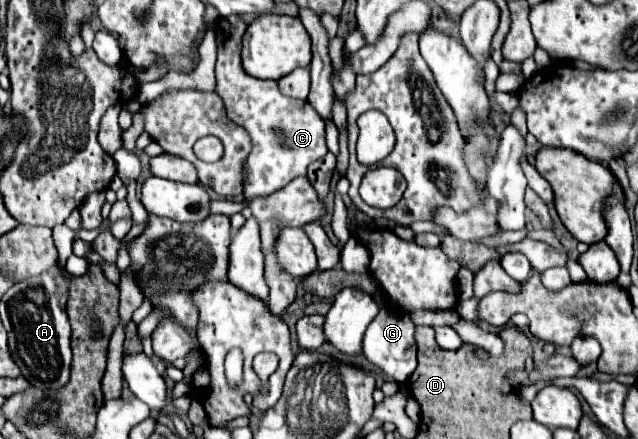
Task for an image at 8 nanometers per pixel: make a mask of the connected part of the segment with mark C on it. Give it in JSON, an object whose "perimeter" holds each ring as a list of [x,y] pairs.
{"perimeter":[[[239,16],[221,18],[215,26],[217,36],[217,88],[215,92],[221,96],[227,118],[237,126],[243,126],[251,136],[251,152],[243,166],[243,194],[251,196],[267,196],[273,190],[283,188],[293,180],[293,174],[305,176],[307,166],[327,154],[325,146],[325,122],[321,116],[309,106],[307,100],[297,100],[281,94],[277,82],[257,80],[243,70],[241,64],[241,38],[247,30],[247,24]]]}

